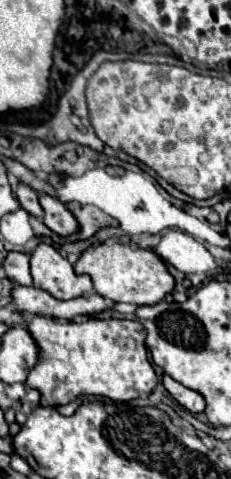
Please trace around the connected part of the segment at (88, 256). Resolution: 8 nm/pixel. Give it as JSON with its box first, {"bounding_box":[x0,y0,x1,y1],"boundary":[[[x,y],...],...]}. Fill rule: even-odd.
{"bounding_box":[74,243,174,305],"boundary":[[[104,243],[86,249],[74,265],[74,271],[76,275],[90,275],[94,291],[112,303],[156,305],[174,289],[174,277],[152,249],[132,249],[126,243]]]}

